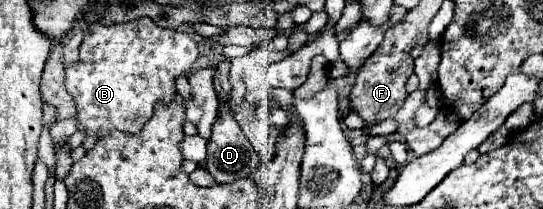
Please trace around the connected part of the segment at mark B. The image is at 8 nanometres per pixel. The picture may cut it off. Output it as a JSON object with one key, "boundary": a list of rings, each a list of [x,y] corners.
{"boundary":[[[150,18],[124,24],[90,24],[80,46],[80,62],[66,70],[66,88],[78,104],[78,128],[98,138],[112,130],[136,134],[152,116],[154,104],[174,98],[174,80],[190,72],[198,46],[190,34],[160,28]]]}

